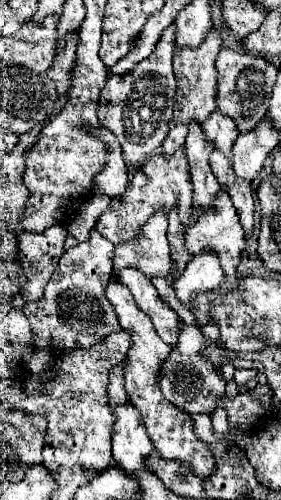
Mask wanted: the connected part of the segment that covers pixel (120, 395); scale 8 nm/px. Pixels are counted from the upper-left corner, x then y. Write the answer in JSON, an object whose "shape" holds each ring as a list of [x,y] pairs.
{"shape":[[[122,360],[118,366],[114,366],[110,370],[110,384],[108,384],[108,398],[110,398],[110,402],[108,402],[108,406],[110,406],[112,412],[116,410],[116,406],[130,402],[130,396],[128,396],[126,386],[124,386],[124,370],[122,370],[124,362],[126,360]]]}

